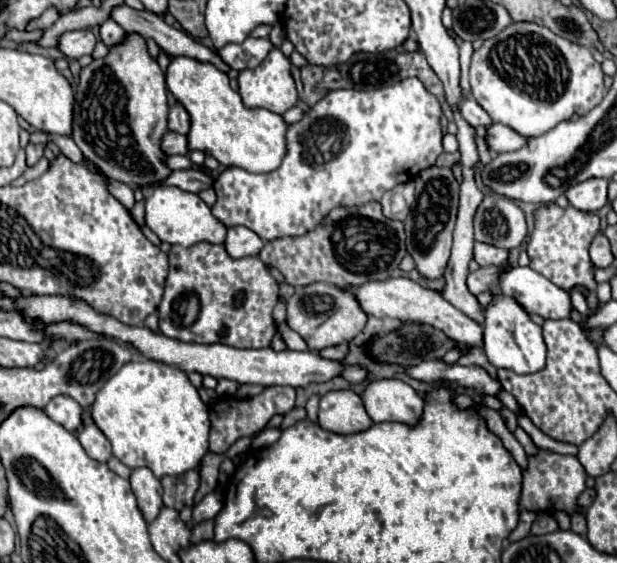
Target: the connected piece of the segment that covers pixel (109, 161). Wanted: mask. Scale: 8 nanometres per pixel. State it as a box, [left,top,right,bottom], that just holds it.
[72,34,170,188]

